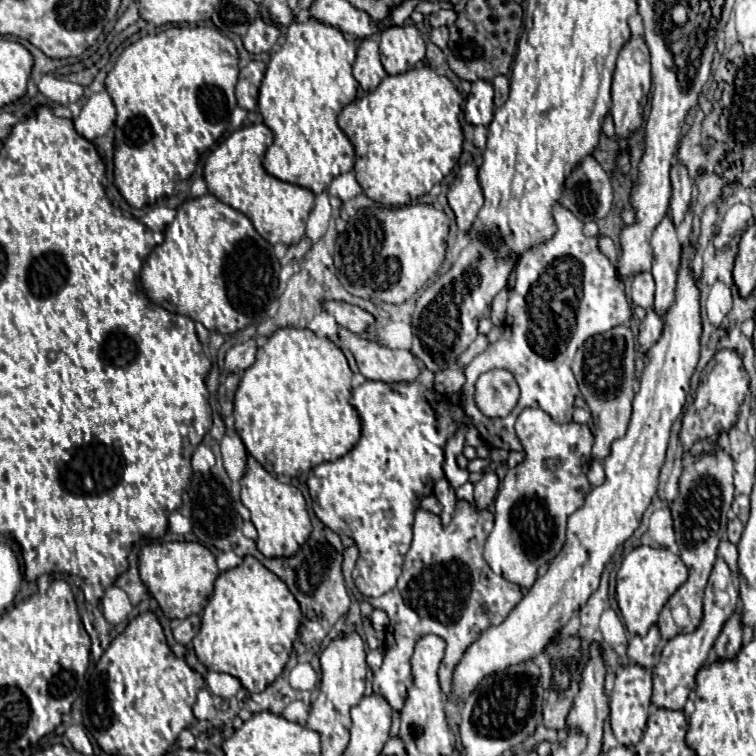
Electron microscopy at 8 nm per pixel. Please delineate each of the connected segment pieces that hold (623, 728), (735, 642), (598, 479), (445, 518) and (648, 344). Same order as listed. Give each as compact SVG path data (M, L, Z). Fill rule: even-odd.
M628 664L614 680L614 690L610 698L610 724L616 740L622 746L632 748L646 728L648 720L648 708L650 708L650 694L652 694L652 676L648 670L644 670L638 664Z
M736 612L722 628L716 644L714 644L714 652L716 652L716 660L732 660L742 648L742 624L740 624L740 614Z
M596 460L592 462L590 472L588 472L588 480L590 480L590 484L602 484L604 482L604 468L600 462L596 462Z
M440 480L436 486L434 486L434 496L440 500L440 504L444 506L444 512L440 514L440 520L442 524L446 526L450 522L450 518L454 516L454 510L456 510L456 492L454 488L448 484L448 480Z
M648 310L646 318L640 324L640 334L638 334L638 344L642 354L646 354L656 344L656 340L660 338L660 332L662 332L660 316L656 316L654 310Z

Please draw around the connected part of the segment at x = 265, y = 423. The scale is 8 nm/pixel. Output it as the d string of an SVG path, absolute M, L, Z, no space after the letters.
M282 328L274 332L264 346L258 348L256 362L240 380L234 398L236 432L240 434L248 454L252 454L272 476L294 478L314 466L338 460L348 454L360 440L360 416L350 404L352 370L344 352L328 338L318 338L310 330Z

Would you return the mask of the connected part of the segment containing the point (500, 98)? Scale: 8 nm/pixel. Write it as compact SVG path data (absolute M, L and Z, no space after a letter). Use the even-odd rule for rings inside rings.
M496 76L492 80L492 86L494 86L494 104L496 106L504 104L504 100L508 98L508 78L506 76Z

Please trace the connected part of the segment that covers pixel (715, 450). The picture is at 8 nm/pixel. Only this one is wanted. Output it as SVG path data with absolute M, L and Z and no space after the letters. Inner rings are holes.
M700 440L692 446L690 452L682 456L682 476L680 476L680 496L670 504L672 518L674 518L674 530L676 530L676 542L680 546L680 558L684 560L690 576L688 580L676 590L676 594L668 600L664 610L658 618L658 628L662 640L670 640L672 636L680 632L692 632L698 628L702 620L702 598L704 588L712 570L712 564L716 560L718 542L726 530L728 522L728 510L734 496L734 466L732 458L710 440ZM684 604L690 612L690 624L688 628L680 630L672 620L672 608Z

